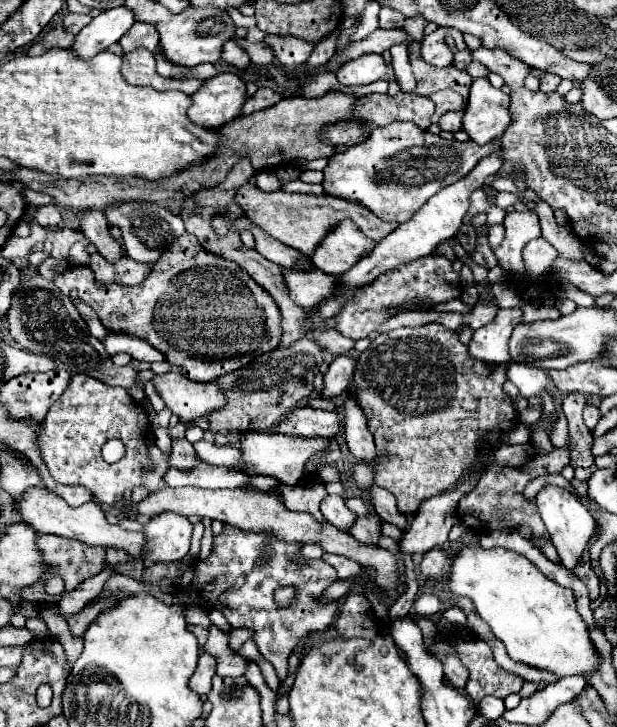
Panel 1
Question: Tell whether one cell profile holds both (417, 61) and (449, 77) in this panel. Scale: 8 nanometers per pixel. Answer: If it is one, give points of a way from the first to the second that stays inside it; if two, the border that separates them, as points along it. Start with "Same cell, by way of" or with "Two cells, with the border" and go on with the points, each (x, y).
Same cell, by way of (448, 78)

